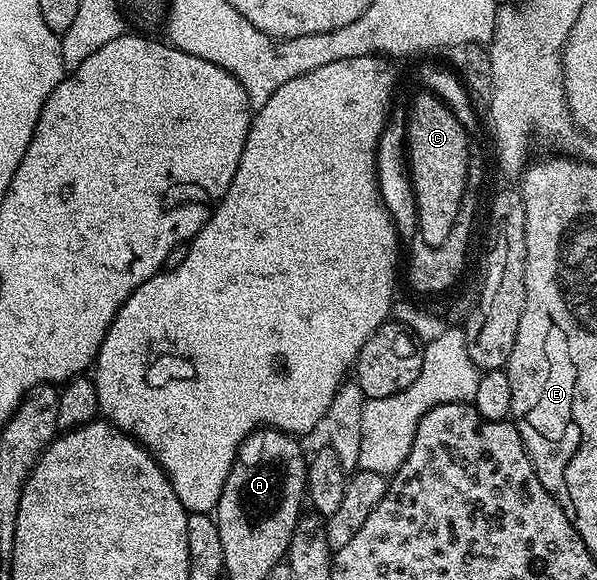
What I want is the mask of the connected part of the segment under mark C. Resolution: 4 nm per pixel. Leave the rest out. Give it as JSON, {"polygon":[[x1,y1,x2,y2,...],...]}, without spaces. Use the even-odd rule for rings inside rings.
{"polygon":[[418,92,413,103,408,103,407,143,409,176,413,181,414,198,417,201,417,228,420,241,428,246,438,246,447,240,455,216,459,216,459,204,463,200,463,188,467,184,470,136,467,129,452,114,443,100,428,92]]}

